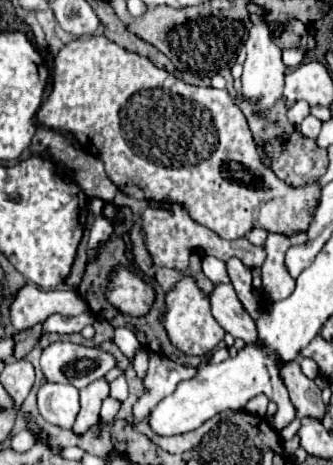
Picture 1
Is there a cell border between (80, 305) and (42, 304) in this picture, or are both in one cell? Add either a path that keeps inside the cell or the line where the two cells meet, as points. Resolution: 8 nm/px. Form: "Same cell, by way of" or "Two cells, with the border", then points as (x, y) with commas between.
Same cell, by way of (61, 299)

